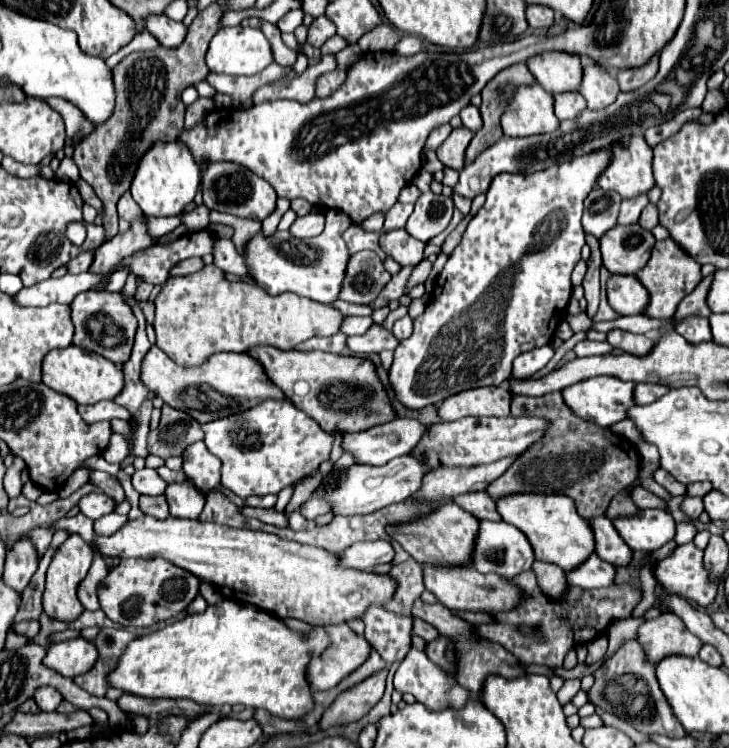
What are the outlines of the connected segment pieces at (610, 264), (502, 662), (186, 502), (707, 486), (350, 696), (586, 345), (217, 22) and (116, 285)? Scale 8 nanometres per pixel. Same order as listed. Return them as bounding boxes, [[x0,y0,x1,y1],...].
[[599,223,655,275],[413,599,525,695],[165,483,205,519],[687,481,713,497],[319,671,387,731],[575,341,613,357],[73,3,223,241],[106,268,129,292]]

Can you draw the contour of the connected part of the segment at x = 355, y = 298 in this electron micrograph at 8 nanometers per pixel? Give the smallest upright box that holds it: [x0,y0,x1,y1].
[339,251,391,305]

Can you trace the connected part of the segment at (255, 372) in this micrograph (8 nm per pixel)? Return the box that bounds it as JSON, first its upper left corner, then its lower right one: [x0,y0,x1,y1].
[139,345,285,425]

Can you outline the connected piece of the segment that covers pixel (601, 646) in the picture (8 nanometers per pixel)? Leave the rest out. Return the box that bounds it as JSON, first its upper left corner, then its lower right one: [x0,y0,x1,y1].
[587,635,607,665]

